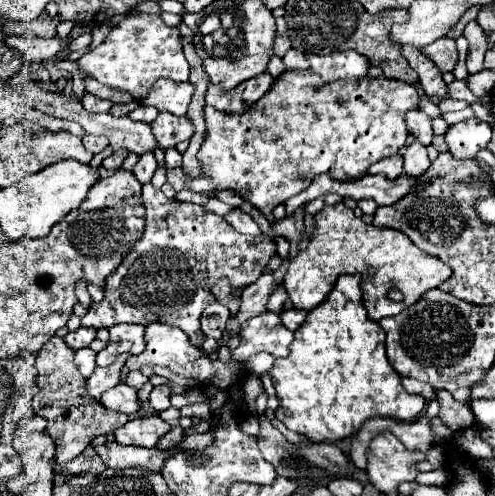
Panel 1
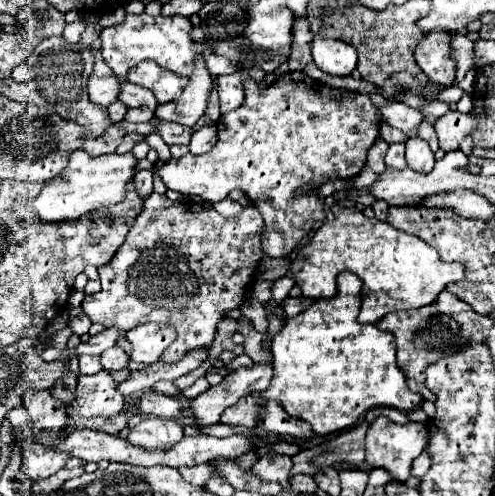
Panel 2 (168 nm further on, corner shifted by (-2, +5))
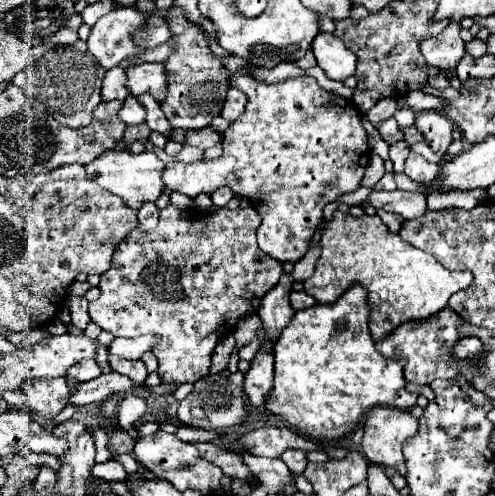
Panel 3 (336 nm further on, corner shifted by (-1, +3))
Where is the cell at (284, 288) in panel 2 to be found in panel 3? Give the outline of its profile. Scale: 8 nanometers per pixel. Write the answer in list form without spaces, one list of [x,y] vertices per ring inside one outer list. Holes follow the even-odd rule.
[[[314,245],[298,263],[294,263],[294,271],[290,273],[294,281],[306,281],[312,273],[314,273],[314,265],[316,265],[316,259],[320,255],[320,249],[318,245]]]

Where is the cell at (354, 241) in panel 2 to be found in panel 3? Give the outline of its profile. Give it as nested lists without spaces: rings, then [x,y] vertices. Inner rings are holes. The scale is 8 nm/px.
[[[334,211],[332,221],[324,227],[320,239],[320,257],[316,271],[304,281],[304,291],[318,303],[334,303],[352,281],[368,291],[370,323],[368,329],[374,341],[384,339],[404,321],[426,319],[442,311],[452,293],[472,285],[470,271],[448,271],[436,257],[404,243],[398,233],[392,233],[378,215],[354,217]]]

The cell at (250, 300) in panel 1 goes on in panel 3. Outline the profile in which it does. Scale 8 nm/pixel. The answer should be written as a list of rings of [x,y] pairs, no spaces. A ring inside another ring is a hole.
[[[108,373],[100,375],[94,381],[80,383],[76,387],[76,393],[70,395],[68,403],[74,405],[88,405],[88,403],[102,403],[110,397],[116,397],[118,393],[130,393],[134,389],[134,381],[130,377],[122,377],[118,373]]]

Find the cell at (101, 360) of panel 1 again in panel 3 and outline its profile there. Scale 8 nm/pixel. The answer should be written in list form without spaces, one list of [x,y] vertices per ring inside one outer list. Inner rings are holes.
[[[108,355],[108,363],[112,367],[112,371],[116,373],[122,373],[126,377],[130,377],[136,385],[142,385],[144,379],[146,379],[146,365],[144,361],[128,361],[128,359],[122,359],[122,357],[114,357],[114,355]]]

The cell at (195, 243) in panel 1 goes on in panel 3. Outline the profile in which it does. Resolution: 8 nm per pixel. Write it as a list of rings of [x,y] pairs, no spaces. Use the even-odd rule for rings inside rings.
[[[168,203],[160,211],[160,223],[150,229],[150,233],[142,233],[142,229],[136,227],[114,251],[112,267],[100,275],[100,297],[88,307],[92,323],[114,337],[158,333],[162,341],[152,353],[158,359],[158,375],[162,383],[200,381],[208,375],[210,357],[218,339],[232,333],[238,319],[256,313],[266,291],[270,291],[282,275],[282,263],[262,253],[256,245],[258,225],[260,215],[252,207],[234,211],[224,207],[206,213],[198,209],[182,211]]]

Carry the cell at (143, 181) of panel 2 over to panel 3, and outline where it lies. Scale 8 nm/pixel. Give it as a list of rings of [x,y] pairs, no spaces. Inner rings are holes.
[[[146,203],[146,205],[142,205],[140,209],[138,209],[138,227],[142,229],[142,231],[148,231],[148,229],[152,229],[152,227],[156,227],[158,225],[158,207],[154,205],[154,203]]]

